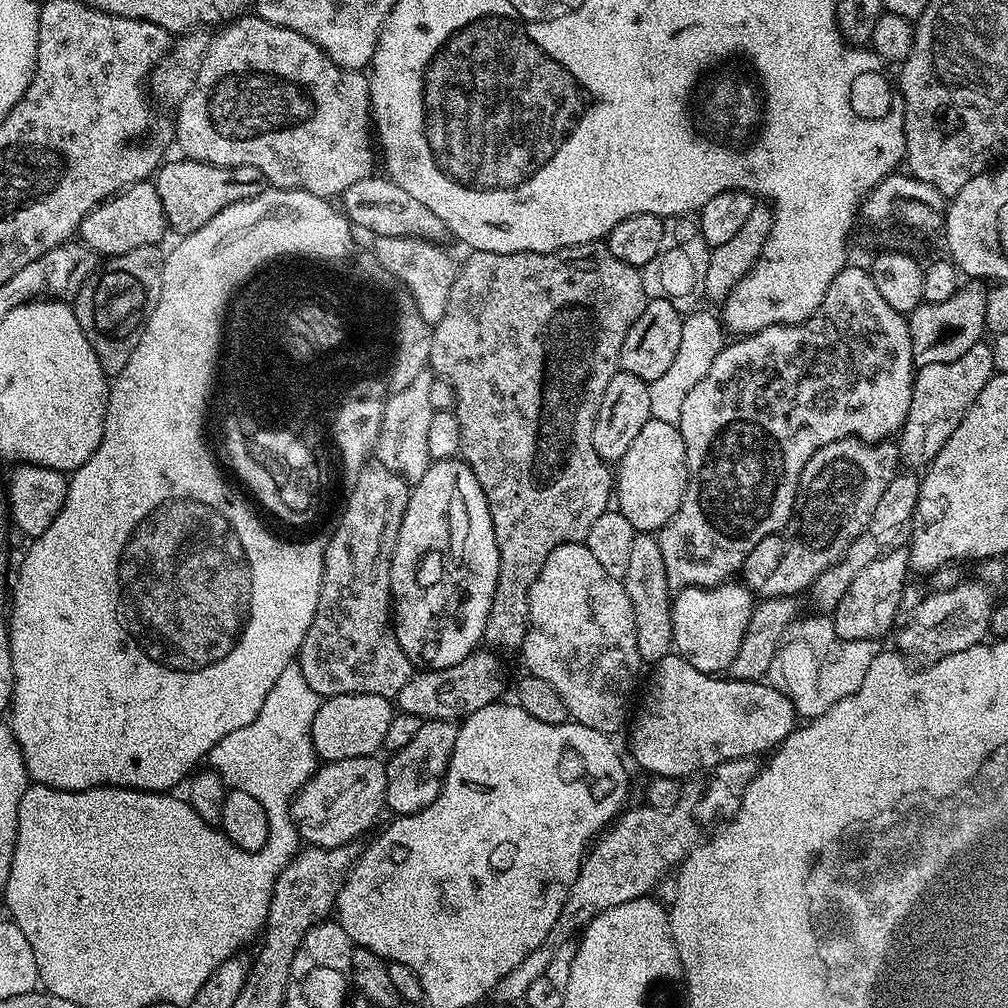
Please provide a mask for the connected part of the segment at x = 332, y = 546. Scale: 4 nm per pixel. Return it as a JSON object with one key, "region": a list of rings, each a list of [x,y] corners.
{"region":[[[372,462],[361,470],[348,493],[344,513],[336,529],[331,529],[328,545],[324,547],[324,573],[318,606],[310,630],[306,630],[306,638],[300,647],[298,663],[310,690],[314,690],[321,698],[342,694],[378,694],[395,698],[414,675],[414,666],[410,658],[406,658],[402,646],[398,646],[398,638],[390,623],[392,555],[398,542],[402,518],[406,514],[410,484],[385,465]]]}

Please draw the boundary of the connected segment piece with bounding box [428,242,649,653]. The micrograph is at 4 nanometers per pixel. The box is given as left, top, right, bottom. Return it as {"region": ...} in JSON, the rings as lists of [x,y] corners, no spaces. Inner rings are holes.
{"region":[[[593,242],[590,244],[575,244],[569,248],[559,248],[556,252],[478,252],[475,250],[467,253],[469,256],[465,258],[464,264],[459,265],[456,277],[454,278],[454,286],[450,286],[450,298],[446,302],[446,314],[442,314],[440,321],[434,325],[432,329],[432,341],[430,342],[430,358],[428,359],[431,371],[435,373],[437,377],[446,382],[450,382],[450,386],[454,386],[454,394],[456,395],[456,406],[455,414],[457,420],[460,423],[461,430],[461,444],[459,455],[467,462],[470,466],[470,470],[474,470],[474,478],[478,478],[478,486],[482,486],[482,494],[486,494],[486,502],[488,503],[488,509],[490,510],[490,522],[494,526],[494,542],[498,542],[498,582],[494,586],[494,602],[490,606],[490,614],[486,618],[486,630],[484,631],[483,643],[487,645],[489,649],[499,650],[501,653],[512,652],[515,650],[523,649],[524,639],[528,633],[528,611],[530,610],[530,586],[534,586],[534,578],[538,578],[538,574],[542,570],[542,566],[546,562],[546,558],[550,558],[550,554],[558,546],[563,544],[579,544],[587,541],[588,535],[590,534],[590,526],[594,526],[594,522],[598,518],[602,518],[604,512],[609,511],[610,505],[614,500],[614,472],[613,469],[606,463],[602,458],[598,458],[598,450],[594,450],[594,418],[598,414],[598,408],[596,404],[602,406],[602,394],[606,394],[604,384],[608,385],[608,376],[614,378],[614,374],[620,368],[620,355],[622,354],[622,344],[620,342],[620,336],[626,338],[626,330],[630,330],[630,326],[634,326],[634,322],[638,322],[638,314],[642,314],[642,310],[648,304],[649,298],[643,290],[643,278],[641,276],[641,269],[630,266],[626,262],[622,262],[622,258],[614,258],[614,254],[610,254],[607,243],[604,242]],[[564,426],[568,426],[572,432],[574,432],[574,446],[572,446],[572,454],[570,454],[570,462],[564,460],[566,452],[570,452],[570,446],[568,446],[568,438],[570,436],[564,436]],[[558,468],[568,468],[568,488],[562,488],[562,490],[568,490],[564,492],[562,496],[550,496],[548,492],[542,492],[542,490],[548,490],[548,488],[554,488],[554,472],[558,472]]]}

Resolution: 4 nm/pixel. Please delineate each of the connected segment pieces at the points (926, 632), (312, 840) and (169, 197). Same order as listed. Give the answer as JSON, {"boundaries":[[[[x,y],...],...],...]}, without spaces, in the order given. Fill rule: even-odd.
{"boundaries":[[[[979,582],[956,584],[953,588],[942,589],[941,592],[929,591],[924,601],[919,603],[918,608],[903,621],[904,629],[900,632],[899,651],[913,661],[916,659],[924,660],[920,662],[935,662],[950,654],[958,654],[962,650],[970,650],[974,646],[985,643],[990,636],[988,630],[990,615],[988,596],[990,596],[990,590],[985,584]]],[[[359,756],[334,760],[317,767],[315,775],[304,784],[292,799],[292,821],[305,845],[313,848],[337,848],[343,844],[359,841],[359,836],[371,826],[379,814],[380,808],[385,807],[386,794],[386,764],[376,756]]],[[[169,159],[160,165],[154,176],[158,198],[162,202],[164,219],[167,227],[172,228],[181,237],[190,235],[194,230],[206,226],[214,214],[226,210],[226,206],[234,206],[234,202],[246,202],[250,198],[258,198],[258,194],[267,192],[268,180],[258,170],[258,166],[218,166],[207,164],[201,160]]]]}

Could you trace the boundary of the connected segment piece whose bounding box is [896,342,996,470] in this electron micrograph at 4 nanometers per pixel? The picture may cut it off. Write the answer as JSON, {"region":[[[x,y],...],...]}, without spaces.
{"region":[[[981,342],[966,350],[962,358],[954,362],[938,362],[934,366],[916,368],[912,381],[910,410],[899,434],[897,447],[900,449],[901,463],[912,470],[927,467],[942,450],[950,435],[958,428],[966,410],[982,394],[984,387],[992,381],[996,372],[992,349]]]}

